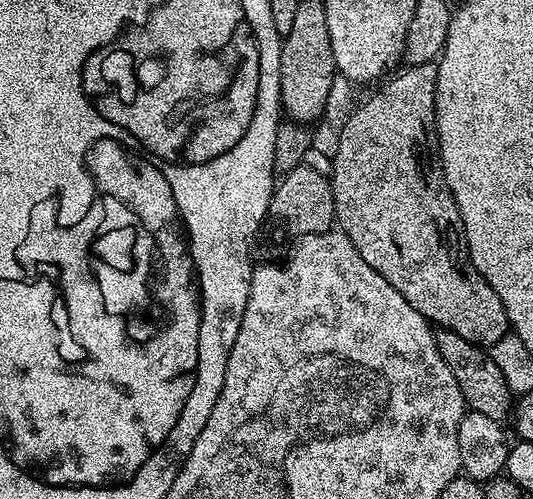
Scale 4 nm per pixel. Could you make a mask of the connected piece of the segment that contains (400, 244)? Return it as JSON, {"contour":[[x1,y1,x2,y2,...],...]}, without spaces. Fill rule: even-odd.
{"contour":[[437,63,415,65,414,67,406,66,404,70,398,70,392,77,386,78,376,88,378,91,362,107,355,108,350,113,349,120,341,127,341,136,337,139,337,152,333,155,333,171,331,170,333,200,337,214,335,223,339,230,351,241,351,245,355,245,355,249,359,249,359,257,363,257,363,261,367,261,367,265,371,265,371,269,375,269,375,273,379,273,379,277,383,277,391,285,395,285,395,289,399,289,399,293,403,293,405,300,424,319,428,319,434,328,441,327,450,330,459,334,464,340,488,349,495,345,495,341,499,341,504,335,510,334,511,328,507,309,503,309,503,301,499,301,499,295,495,293,495,289,491,289,491,285,487,285,485,278,477,272,475,265,469,260,469,248,465,245,465,227,461,223,461,214,455,205,453,195,449,191,445,174,441,168,441,154,437,148,437,110,435,109]]}

